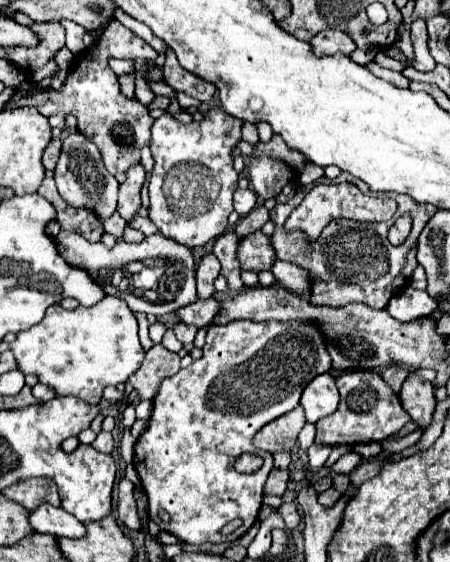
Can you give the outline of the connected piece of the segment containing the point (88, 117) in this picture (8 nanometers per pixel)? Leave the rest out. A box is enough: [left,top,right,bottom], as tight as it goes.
[18,20,154,176]

